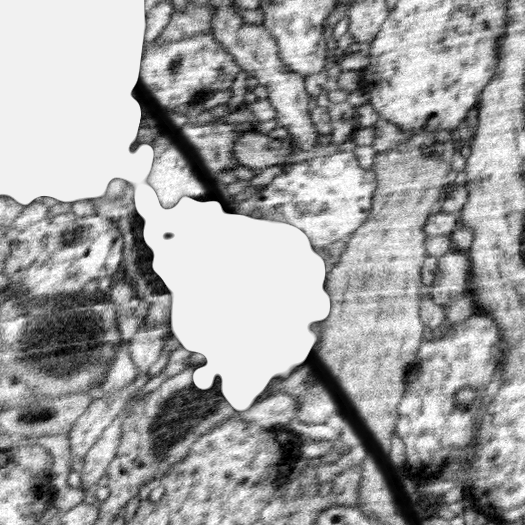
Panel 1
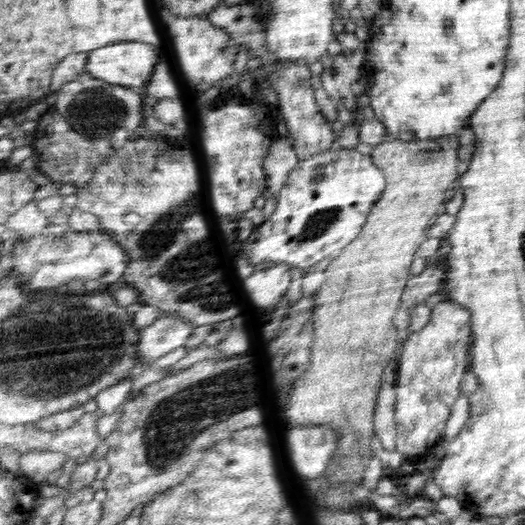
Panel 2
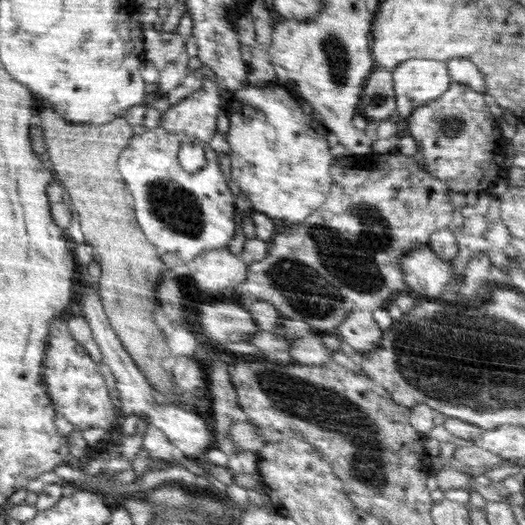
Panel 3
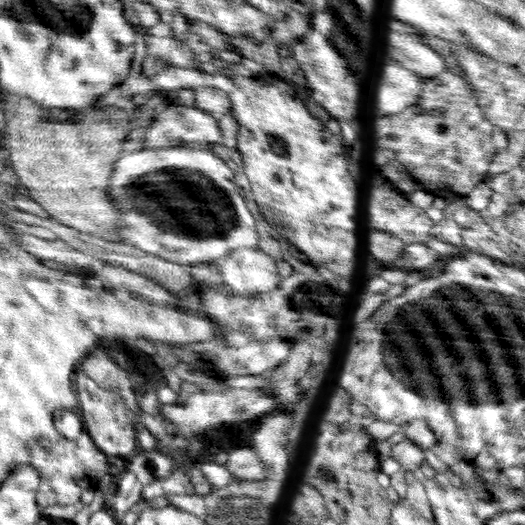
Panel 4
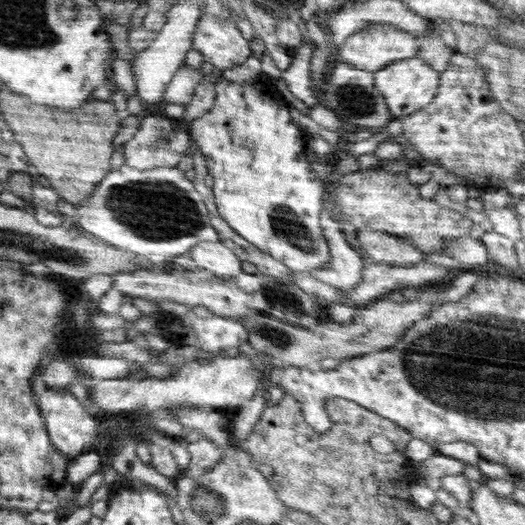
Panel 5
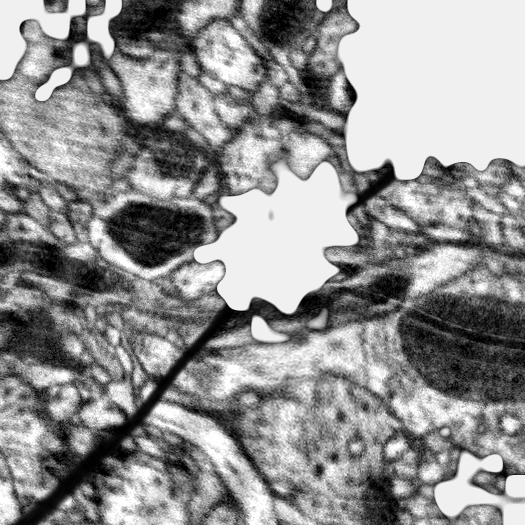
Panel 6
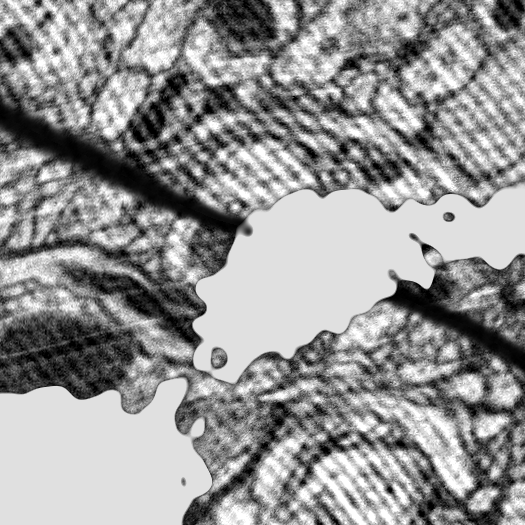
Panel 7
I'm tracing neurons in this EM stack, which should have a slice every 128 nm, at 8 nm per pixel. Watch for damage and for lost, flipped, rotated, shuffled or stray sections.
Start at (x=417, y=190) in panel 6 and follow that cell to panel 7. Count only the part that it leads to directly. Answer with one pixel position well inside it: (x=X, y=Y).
(x=104, y=199)

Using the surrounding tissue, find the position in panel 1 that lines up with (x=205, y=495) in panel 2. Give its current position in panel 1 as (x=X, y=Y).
(x=201, y=496)

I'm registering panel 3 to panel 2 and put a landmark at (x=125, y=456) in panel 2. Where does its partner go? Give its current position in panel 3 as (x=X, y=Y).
(x=408, y=458)

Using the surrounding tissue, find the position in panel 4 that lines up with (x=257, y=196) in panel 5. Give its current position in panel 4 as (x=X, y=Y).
(x=291, y=197)

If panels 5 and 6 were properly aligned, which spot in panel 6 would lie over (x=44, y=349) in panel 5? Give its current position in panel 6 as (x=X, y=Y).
(x=67, y=362)

